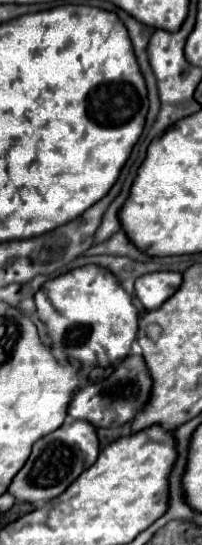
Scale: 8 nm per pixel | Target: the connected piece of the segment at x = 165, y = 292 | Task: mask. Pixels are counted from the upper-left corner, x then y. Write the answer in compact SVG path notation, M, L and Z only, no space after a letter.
M156 271L136 279L136 295L142 305L152 311L158 309L168 297L172 297L182 283L182 273L178 271Z

